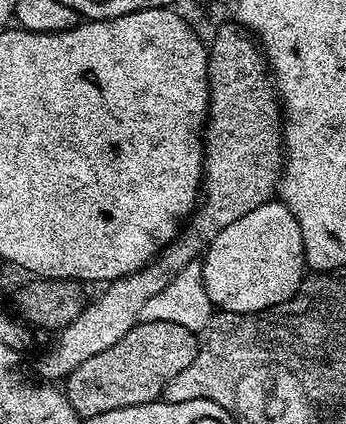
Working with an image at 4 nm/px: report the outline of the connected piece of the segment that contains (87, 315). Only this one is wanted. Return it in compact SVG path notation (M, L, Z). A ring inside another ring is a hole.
M237 24L233 26L221 26L217 30L217 35L213 38L213 46L208 47L209 52L209 112L205 120L205 128L203 131L203 153L201 156L201 189L199 191L200 201L198 201L194 211L187 219L187 225L178 233L172 242L166 244L162 248L161 253L153 259L149 265L141 270L131 272L122 278L116 278L114 282L108 283L104 287L105 290L97 299L90 301L79 312L79 316L56 335L57 346L53 346L41 359L37 362L36 377L41 380L65 380L68 379L71 372L75 372L75 368L79 368L79 364L83 364L83 360L91 360L91 356L99 356L99 352L104 352L106 348L111 348L111 344L119 344L119 340L123 340L123 336L127 336L127 332L131 332L131 328L142 321L141 313L143 308L152 300L154 296L165 293L167 284L171 284L171 280L175 280L175 276L179 276L179 272L190 269L204 255L205 249L210 242L215 240L215 236L219 236L219 232L223 232L223 228L228 228L231 224L235 224L235 220L239 220L239 216L247 216L247 212L252 212L254 208L259 208L265 202L270 201L278 193L279 183L283 173L283 106L279 101L279 95L275 89L275 83L271 77L269 63L258 43L254 41L248 33L243 32L242 27Z

